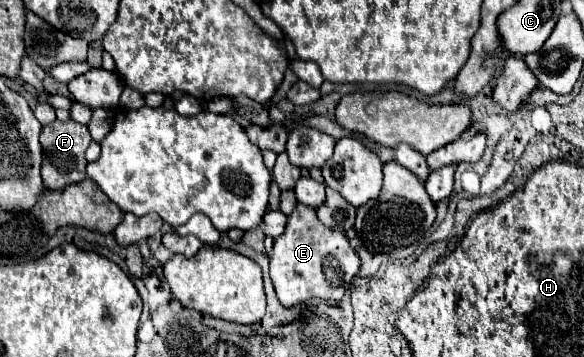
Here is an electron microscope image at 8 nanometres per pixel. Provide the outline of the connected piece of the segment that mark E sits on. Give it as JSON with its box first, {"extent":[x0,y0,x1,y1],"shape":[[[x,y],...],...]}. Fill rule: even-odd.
{"extent":[270,203,360,307],"shape":[[[296,203],[294,211],[288,215],[284,233],[274,239],[270,255],[270,277],[280,303],[286,307],[294,307],[308,299],[338,303],[358,269],[360,259],[350,247],[346,235],[322,225],[312,207]]]}

